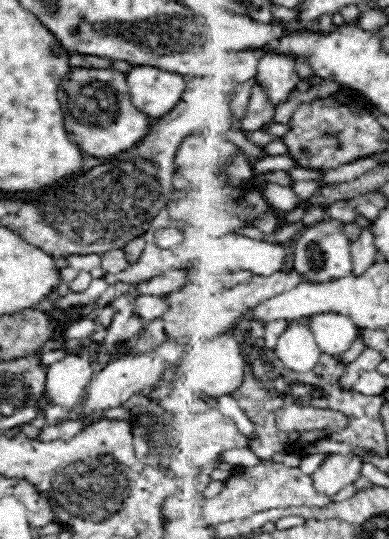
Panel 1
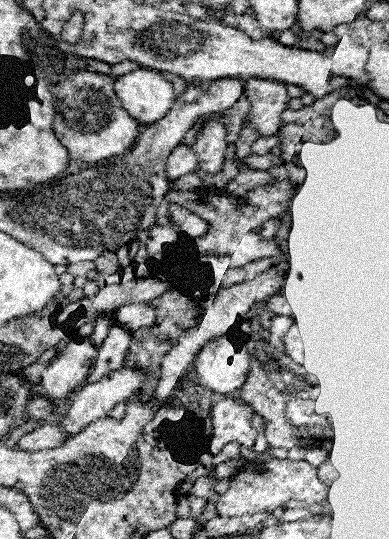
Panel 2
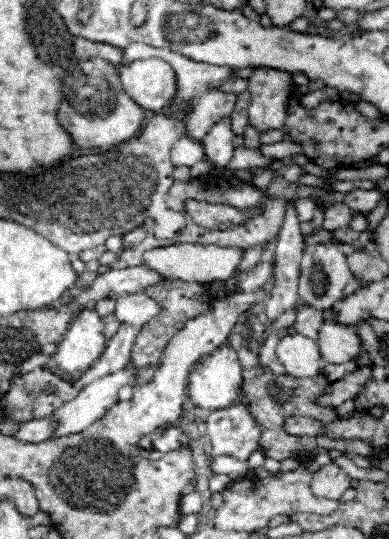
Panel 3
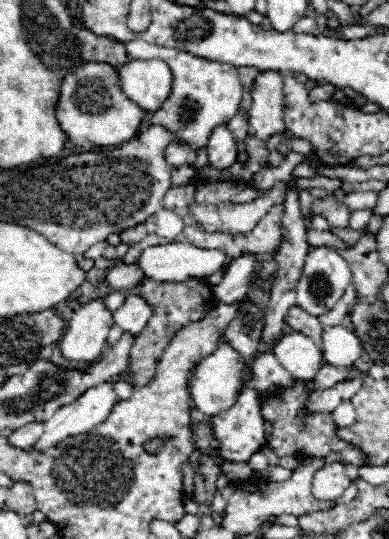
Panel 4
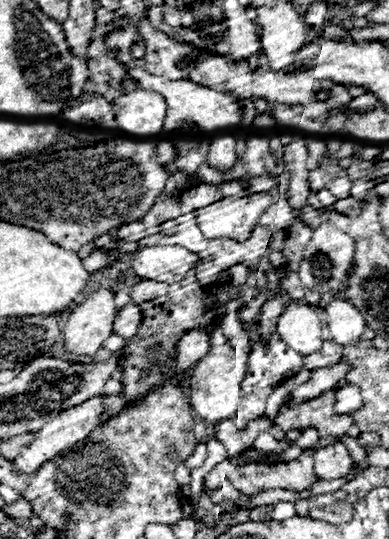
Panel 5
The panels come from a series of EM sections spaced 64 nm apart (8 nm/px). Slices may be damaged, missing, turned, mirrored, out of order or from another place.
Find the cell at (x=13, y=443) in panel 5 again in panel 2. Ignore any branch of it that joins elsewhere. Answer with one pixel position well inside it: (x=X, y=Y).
(x=47, y=438)

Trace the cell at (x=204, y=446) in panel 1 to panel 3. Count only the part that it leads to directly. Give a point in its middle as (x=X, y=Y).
(x=235, y=432)

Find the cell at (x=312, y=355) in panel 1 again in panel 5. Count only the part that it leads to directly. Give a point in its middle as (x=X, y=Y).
(x=300, y=327)

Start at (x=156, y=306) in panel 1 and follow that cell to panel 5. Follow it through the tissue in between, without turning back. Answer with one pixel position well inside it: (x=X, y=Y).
(x=127, y=325)

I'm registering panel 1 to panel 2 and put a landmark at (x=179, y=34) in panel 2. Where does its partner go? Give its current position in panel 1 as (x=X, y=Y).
(x=187, y=29)

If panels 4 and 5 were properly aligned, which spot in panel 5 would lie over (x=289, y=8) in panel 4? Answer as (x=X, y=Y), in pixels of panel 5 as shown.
(x=286, y=40)

